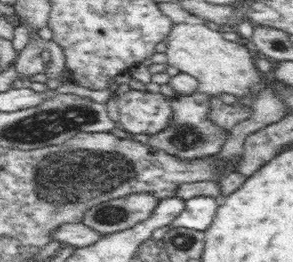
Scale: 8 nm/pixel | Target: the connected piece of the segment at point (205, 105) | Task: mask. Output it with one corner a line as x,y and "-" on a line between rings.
196,91
196,93
189,96
177,96
170,100
170,108
172,108
172,117
170,117
168,125
162,131
150,135
147,139
148,144
186,160
219,153
225,139
230,135
230,130
221,128
209,119
208,113
211,109
211,100
208,94

